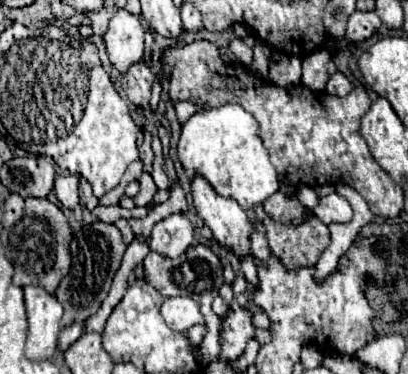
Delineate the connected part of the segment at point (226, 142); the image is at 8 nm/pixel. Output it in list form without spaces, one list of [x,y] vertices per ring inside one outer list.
[[[229,103],[217,109],[197,111],[181,129],[177,157],[187,179],[201,175],[221,195],[235,199],[245,211],[263,203],[279,189],[277,171],[257,135],[257,121],[241,105]]]

